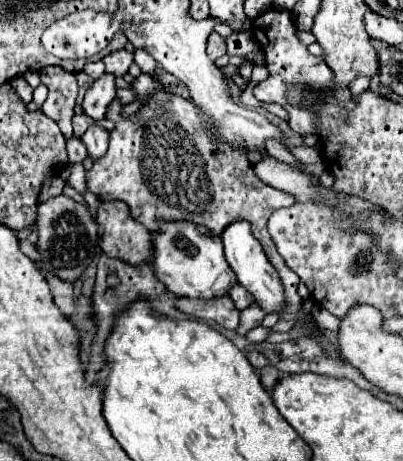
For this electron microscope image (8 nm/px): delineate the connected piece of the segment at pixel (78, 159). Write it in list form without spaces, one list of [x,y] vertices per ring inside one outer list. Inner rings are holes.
[[[72,139],[68,141],[68,163],[84,163],[86,161],[86,147],[80,139]]]

